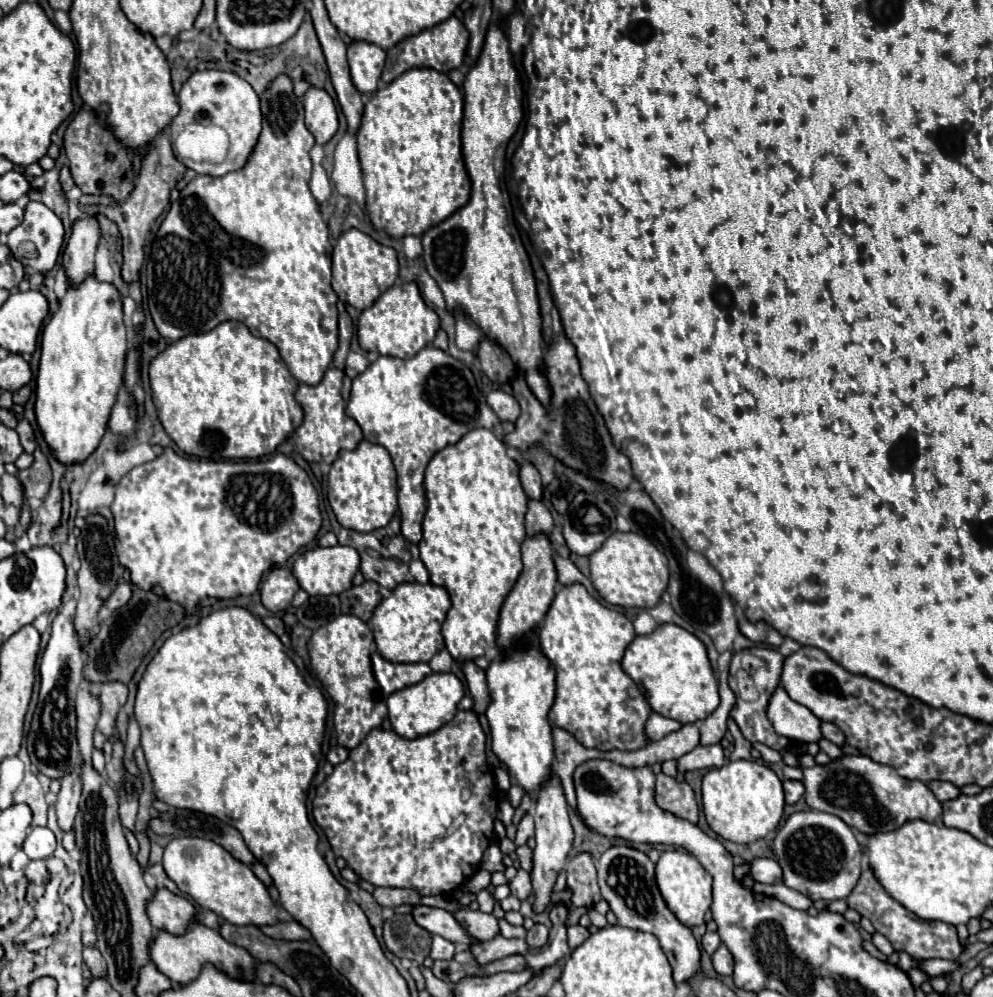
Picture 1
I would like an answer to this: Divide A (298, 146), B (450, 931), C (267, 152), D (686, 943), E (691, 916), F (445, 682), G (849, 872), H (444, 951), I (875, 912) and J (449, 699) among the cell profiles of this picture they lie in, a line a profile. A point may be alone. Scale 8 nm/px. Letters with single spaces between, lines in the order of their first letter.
A C
B
D
E
F J
G
H
I

